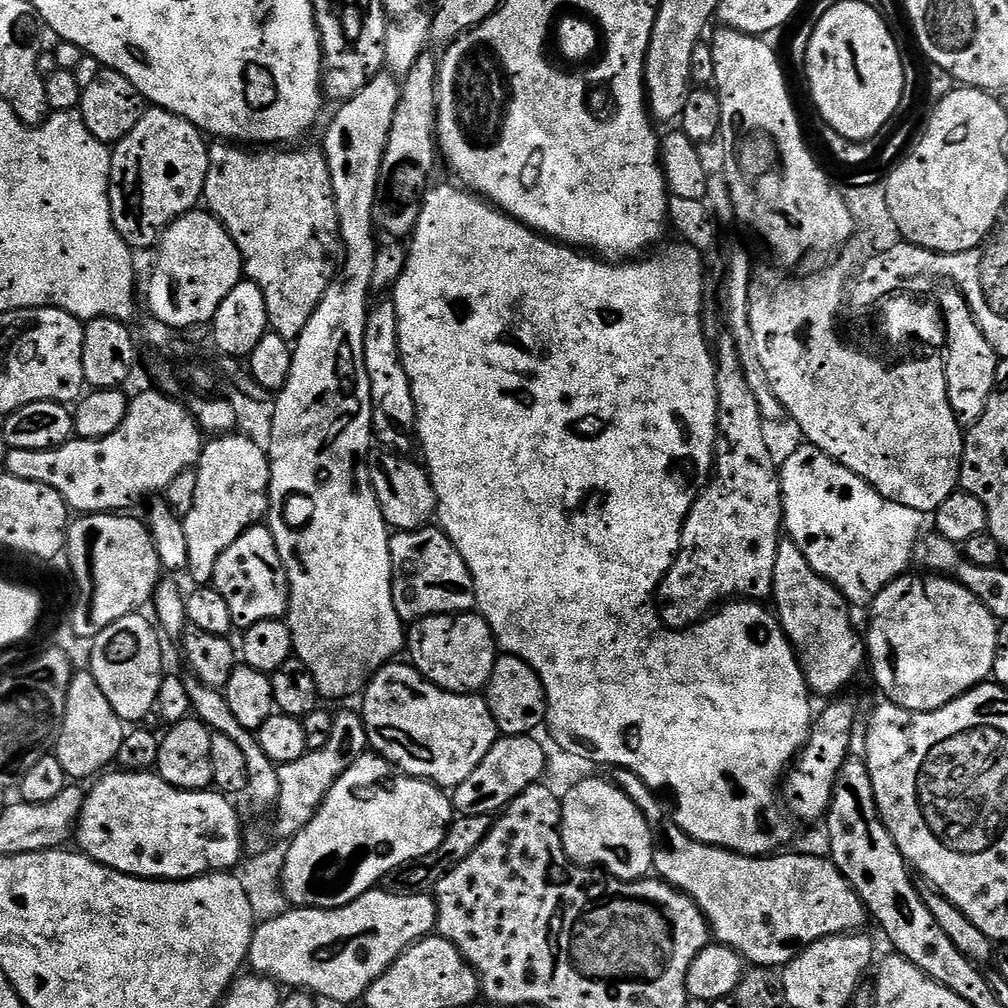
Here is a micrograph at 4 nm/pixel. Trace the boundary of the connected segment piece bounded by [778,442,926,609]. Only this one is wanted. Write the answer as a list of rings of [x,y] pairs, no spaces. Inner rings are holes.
[[[807,442],[800,445],[778,471],[787,537],[802,551],[811,568],[843,593],[851,607],[869,607],[886,585],[909,571],[908,566],[915,559],[916,544],[924,530],[925,513],[881,496],[860,475]]]

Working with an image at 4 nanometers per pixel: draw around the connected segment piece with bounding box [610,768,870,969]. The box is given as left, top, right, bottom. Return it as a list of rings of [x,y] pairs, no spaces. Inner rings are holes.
[[[612,768],[610,779],[628,795],[634,806],[638,806],[652,831],[652,872],[672,888],[686,893],[708,919],[708,927],[715,943],[733,948],[749,965],[779,969],[791,963],[812,943],[840,933],[859,933],[864,928],[863,924],[869,923],[870,917],[862,898],[853,890],[850,882],[846,882],[846,878],[836,869],[831,859],[807,856],[804,852],[784,851],[766,856],[744,856],[740,852],[730,851],[729,848],[703,844],[690,838],[690,834],[683,832],[673,822],[671,811],[660,805],[661,797],[653,788],[646,786],[646,782],[638,778],[638,774],[634,774],[629,768]]]

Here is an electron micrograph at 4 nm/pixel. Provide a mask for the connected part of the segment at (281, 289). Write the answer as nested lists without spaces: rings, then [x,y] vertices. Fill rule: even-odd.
[[[232,142],[213,143],[208,149],[208,173],[202,197],[207,211],[223,224],[238,246],[240,257],[244,259],[244,276],[256,283],[265,295],[269,329],[289,342],[295,341],[302,334],[306,322],[310,322],[342,260],[340,227],[328,159],[319,147],[299,148],[249,150]]]

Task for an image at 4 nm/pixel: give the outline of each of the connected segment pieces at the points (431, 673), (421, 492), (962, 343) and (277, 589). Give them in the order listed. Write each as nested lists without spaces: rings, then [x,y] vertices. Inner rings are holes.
[[[453,614],[450,616],[427,616],[415,621],[406,632],[406,652],[412,667],[426,679],[447,692],[470,696],[485,691],[494,670],[498,655],[496,638],[492,627],[479,614]]]
[[[376,450],[368,457],[368,473],[380,509],[384,511],[384,520],[389,529],[402,532],[425,527],[436,515],[436,495],[427,471],[419,463],[416,465],[408,459],[412,458],[391,450]]]
[[[948,286],[938,299],[938,307],[944,318],[944,335],[948,356],[944,360],[946,370],[946,394],[954,410],[956,420],[962,426],[976,424],[986,410],[986,402],[996,388],[996,365],[998,357],[990,346],[986,334],[978,326],[966,298],[959,288]]]
[[[267,526],[246,529],[218,558],[211,587],[222,594],[237,629],[247,630],[258,622],[281,619],[288,611],[288,579],[278,546]]]

